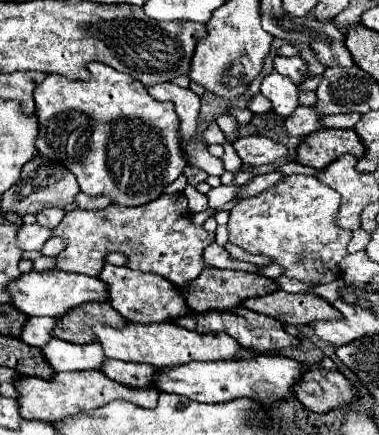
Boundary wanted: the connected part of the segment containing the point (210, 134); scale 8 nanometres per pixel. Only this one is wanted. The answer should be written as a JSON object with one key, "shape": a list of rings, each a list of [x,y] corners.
{"shape":[[[210,122],[208,126],[206,126],[206,130],[202,132],[202,138],[204,138],[204,142],[206,144],[224,144],[224,132],[218,128],[218,124],[216,122]]]}

